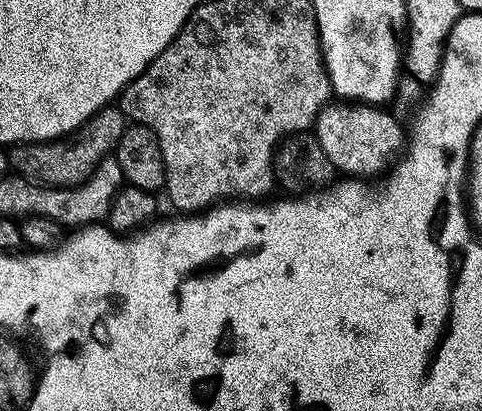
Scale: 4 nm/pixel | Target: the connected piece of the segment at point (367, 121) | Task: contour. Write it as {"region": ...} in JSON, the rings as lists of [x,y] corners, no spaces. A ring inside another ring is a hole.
{"region":[[[354,104],[349,108],[350,126],[342,126],[338,130],[337,169],[351,178],[377,179],[385,175],[405,151],[408,145],[407,131],[404,128],[402,131],[401,124],[381,105]]]}

